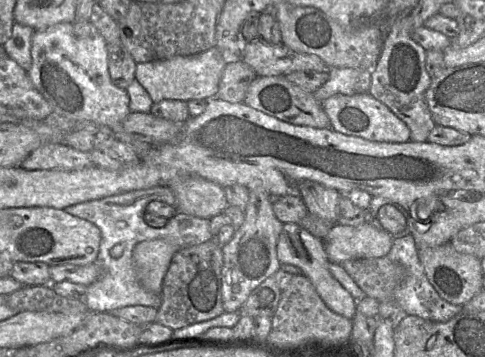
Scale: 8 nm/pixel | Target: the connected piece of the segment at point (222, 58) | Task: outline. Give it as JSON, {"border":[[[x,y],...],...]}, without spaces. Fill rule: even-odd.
{"border":[[[214,46],[193,55],[138,63],[135,68],[135,79],[144,87],[154,103],[162,100],[209,99],[218,91],[227,61],[227,56]]]}

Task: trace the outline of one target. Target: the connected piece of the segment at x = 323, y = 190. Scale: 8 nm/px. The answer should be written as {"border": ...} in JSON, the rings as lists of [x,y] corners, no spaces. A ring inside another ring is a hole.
{"border":[[[304,180],[297,186],[297,193],[303,199],[308,213],[332,225],[337,224],[341,194],[317,182]]]}

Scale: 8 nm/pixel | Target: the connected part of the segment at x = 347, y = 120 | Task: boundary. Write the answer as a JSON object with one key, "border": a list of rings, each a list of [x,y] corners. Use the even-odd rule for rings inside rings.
{"border":[[[368,92],[351,96],[335,94],[322,101],[321,106],[330,120],[330,128],[336,132],[376,142],[410,141],[411,132],[408,126]]]}

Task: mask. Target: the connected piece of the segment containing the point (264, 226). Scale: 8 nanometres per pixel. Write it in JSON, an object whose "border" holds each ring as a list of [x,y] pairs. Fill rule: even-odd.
{"border":[[[262,188],[249,191],[243,224],[235,231],[232,239],[221,246],[221,293],[224,313],[238,312],[250,293],[280,269],[281,263],[277,258],[276,248],[282,229],[283,223],[273,212],[272,197]]]}

